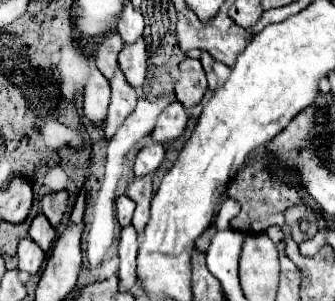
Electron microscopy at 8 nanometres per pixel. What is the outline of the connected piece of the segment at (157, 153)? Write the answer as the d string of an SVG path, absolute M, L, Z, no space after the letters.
M153 142L153 144L143 146L137 154L137 160L135 160L135 176L153 174L159 168L159 164L163 162L163 158L165 158L163 144Z

